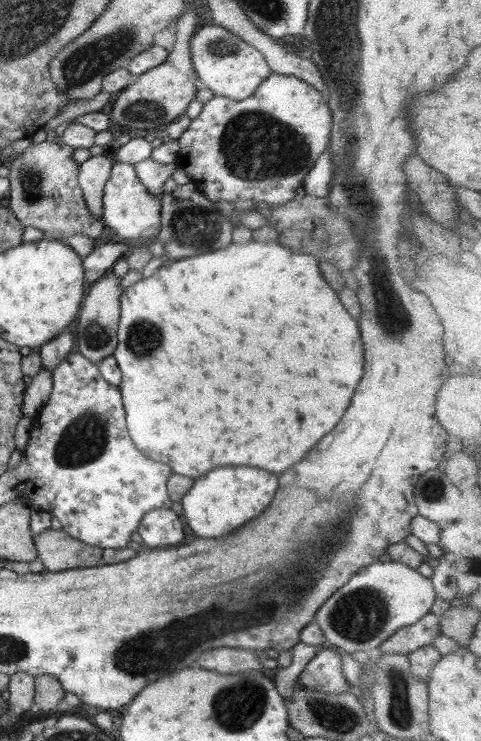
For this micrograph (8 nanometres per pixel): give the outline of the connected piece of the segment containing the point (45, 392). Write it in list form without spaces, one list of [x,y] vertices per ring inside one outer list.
[[[40,369],[38,374],[31,378],[30,385],[24,392],[24,402],[22,402],[22,416],[34,420],[40,409],[46,404],[50,392],[52,392],[53,380],[52,371]]]

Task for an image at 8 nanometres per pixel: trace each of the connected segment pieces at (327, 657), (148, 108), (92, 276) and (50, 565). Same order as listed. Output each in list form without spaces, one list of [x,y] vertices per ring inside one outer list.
[[[326,646],[316,652],[300,672],[297,684],[326,693],[354,690],[342,672],[342,656],[335,648],[327,649]]]
[[[190,1],[180,18],[176,20],[176,39],[173,52],[169,54],[167,60],[138,76],[138,80],[130,86],[126,86],[119,94],[114,95],[111,111],[108,112],[111,120],[119,124],[126,131],[162,129],[174,118],[178,118],[185,113],[188,104],[196,99],[195,93],[199,84],[196,71],[192,67],[191,47],[189,41],[201,27],[200,18],[196,13],[196,4]]]
[[[127,242],[105,243],[100,247],[92,247],[90,254],[82,259],[84,276],[87,282],[94,283],[98,278],[114,266],[114,262],[122,256],[128,255],[133,247]]]
[[[46,530],[33,536],[38,558],[45,571],[61,572],[74,568],[87,568],[99,565],[103,550],[75,540],[64,530]]]

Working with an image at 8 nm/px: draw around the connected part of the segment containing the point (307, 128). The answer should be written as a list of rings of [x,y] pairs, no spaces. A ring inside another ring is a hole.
[[[271,72],[246,100],[236,101],[224,96],[214,96],[208,100],[200,114],[191,120],[188,128],[177,139],[179,153],[176,164],[191,178],[192,186],[210,201],[222,199],[235,204],[242,198],[256,204],[267,202],[270,206],[278,205],[297,196],[296,189],[304,184],[304,177],[329,146],[330,130],[332,111],[322,92],[295,76]]]

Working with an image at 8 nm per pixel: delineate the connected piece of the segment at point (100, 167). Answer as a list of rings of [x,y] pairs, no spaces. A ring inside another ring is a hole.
[[[102,155],[80,163],[77,180],[90,214],[100,219],[103,213],[103,190],[115,162]]]

